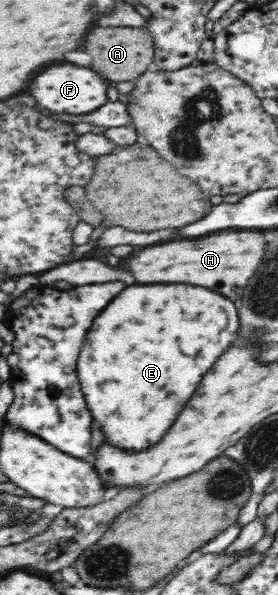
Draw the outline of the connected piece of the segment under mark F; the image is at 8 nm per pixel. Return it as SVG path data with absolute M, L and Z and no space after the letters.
M74 64L52 66L40 72L36 78L32 78L28 84L28 92L36 100L36 106L52 112L68 112L68 114L88 114L100 108L102 104L106 104L106 88L108 84L96 72Z

